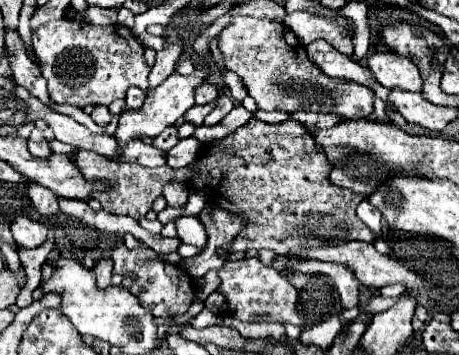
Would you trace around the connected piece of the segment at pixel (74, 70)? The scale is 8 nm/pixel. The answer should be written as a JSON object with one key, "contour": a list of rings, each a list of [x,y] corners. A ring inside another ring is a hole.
{"contour":[[[62,17],[58,21],[50,21],[50,23],[40,25],[32,33],[32,45],[36,47],[36,55],[40,59],[40,71],[42,71],[44,79],[48,81],[50,99],[54,103],[68,103],[74,107],[110,105],[114,99],[124,99],[130,85],[140,87],[142,91],[146,91],[146,85],[150,85],[148,83],[150,67],[144,61],[144,47],[132,35],[132,31],[120,23],[100,27],[100,25]]]}

